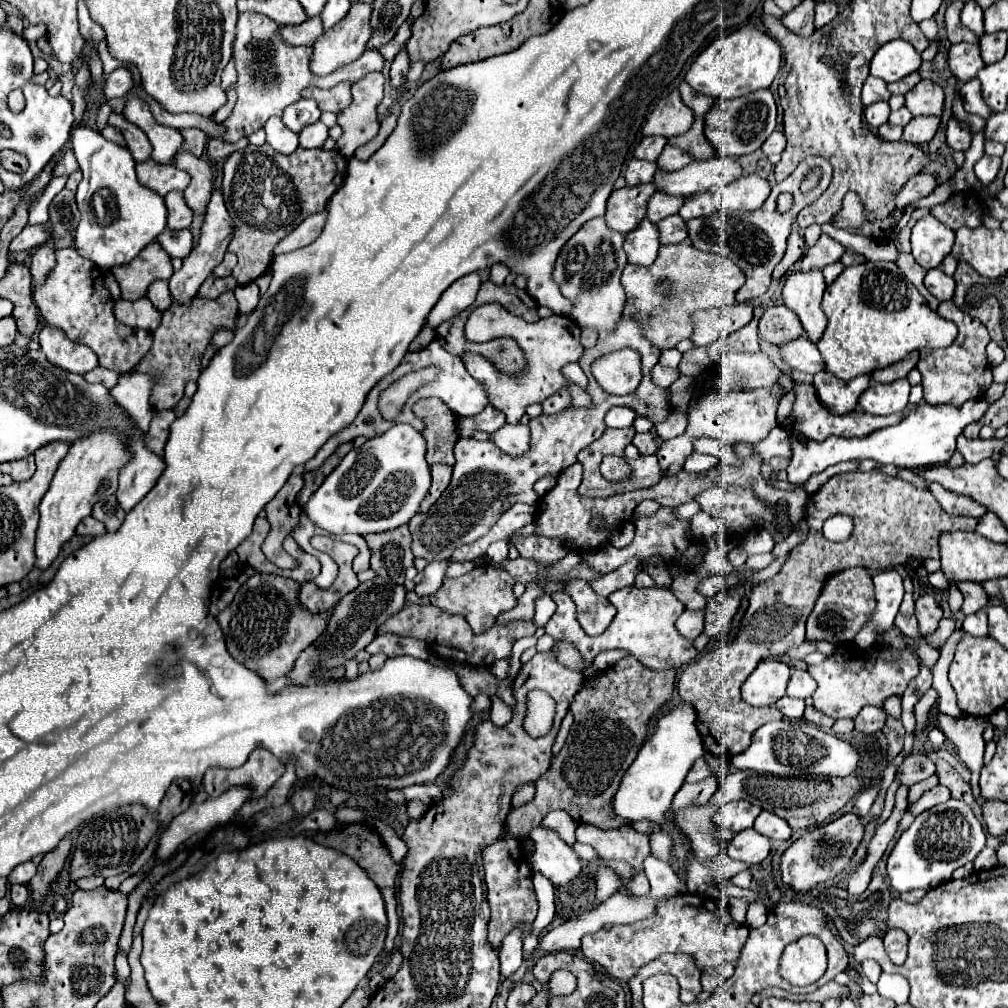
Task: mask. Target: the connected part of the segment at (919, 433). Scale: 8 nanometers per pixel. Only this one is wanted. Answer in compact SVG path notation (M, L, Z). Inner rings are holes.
M984 398L968 400L962 406L952 404L920 404L916 406L900 424L872 432L868 438L826 438L824 442L812 442L800 436L792 436L792 462L786 468L788 470L788 482L790 484L804 484L812 474L824 472L828 466L846 462L846 460L864 460L872 458L878 464L894 464L898 468L924 468L934 464L946 464L954 450L956 450L956 438L962 434L962 430L978 422L988 410L988 402Z

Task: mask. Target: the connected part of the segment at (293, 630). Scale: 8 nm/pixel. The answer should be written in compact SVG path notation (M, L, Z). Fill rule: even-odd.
M250 576L238 590L232 604L216 620L224 630L228 652L250 670L258 670L268 684L286 676L302 650L326 630L332 610L314 618L298 600L300 584L282 576ZM280 602L280 604L278 604Z

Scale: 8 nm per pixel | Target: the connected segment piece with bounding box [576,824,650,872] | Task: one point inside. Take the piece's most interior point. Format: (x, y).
(625, 844)

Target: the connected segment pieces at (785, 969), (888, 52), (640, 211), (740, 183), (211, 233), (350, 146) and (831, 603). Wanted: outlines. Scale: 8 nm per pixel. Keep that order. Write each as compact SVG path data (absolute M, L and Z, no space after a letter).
M816 936L800 938L792 944L792 966L782 964L780 976L792 986L808 986L826 972L826 948Z
M890 40L878 48L870 62L870 74L884 82L896 82L920 68L920 54L906 40Z
M640 184L632 188L624 186L622 190L614 190L608 198L604 216L606 224L620 234L632 232L646 218L646 204L654 192L654 184Z
M748 174L720 192L720 204L724 202L724 206L732 210L756 210L764 204L768 194L770 184L756 174Z
M216 190L210 198L210 204L206 208L206 216L204 216L204 226L202 226L202 236L200 236L200 242L194 246L194 250L190 252L188 258L184 258L184 264L182 264L182 270L180 272L174 272L172 278L168 280L170 282L170 292L172 292L172 298L178 302L178 304L188 304L192 302L192 298L198 294L198 288L202 286L202 282L212 274L212 270L222 262L224 254L226 254L226 248L230 244L230 238L232 238L232 220L228 216L228 210L224 206L224 200L222 200L222 192Z
M376 72L352 86L352 104L338 114L338 124L342 126L344 134L336 140L336 150L342 152L342 156L350 158L356 148L364 146L376 136L380 128L376 106L382 100L382 84L384 76Z
M852 568L844 570L840 574L834 574L824 584L824 590L806 622L806 640L826 640L832 644L850 642L856 632L866 624L866 620L874 612L874 590L872 590L872 576L864 568Z

